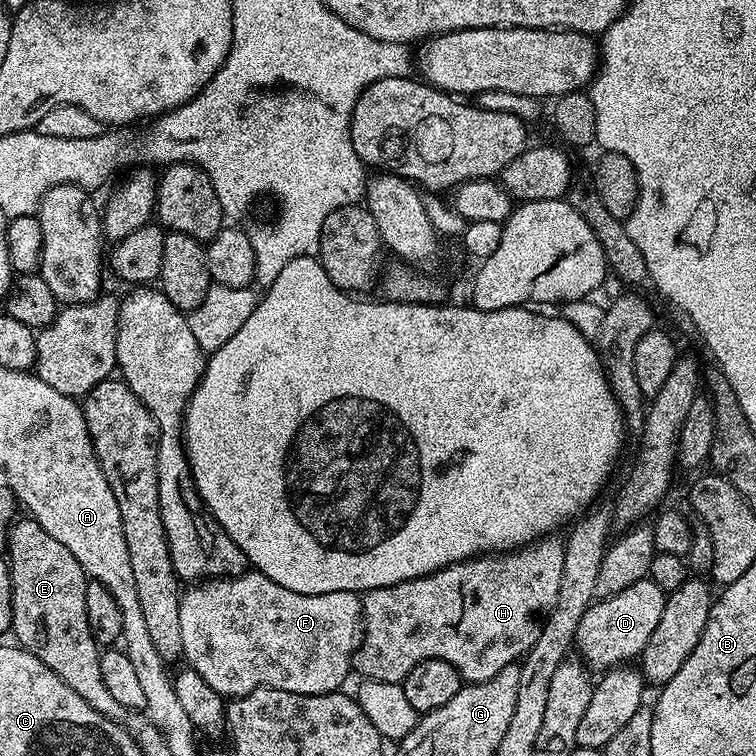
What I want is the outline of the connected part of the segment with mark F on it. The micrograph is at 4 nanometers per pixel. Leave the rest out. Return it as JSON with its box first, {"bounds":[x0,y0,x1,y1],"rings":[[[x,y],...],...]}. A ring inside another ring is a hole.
{"bounds":[178,570,364,698],"rings":[[[249,570],[240,576],[227,578],[213,578],[201,580],[183,589],[180,598],[178,619],[182,625],[183,659],[187,667],[193,668],[202,679],[210,685],[219,696],[235,698],[245,696],[259,688],[273,688],[274,690],[290,690],[294,694],[326,694],[337,691],[340,684],[354,668],[354,657],[360,649],[360,640],[364,636],[364,605],[361,597],[354,592],[327,592],[326,594],[298,594],[294,590],[286,590],[286,586],[278,586],[278,582],[270,582],[261,572]]]}

